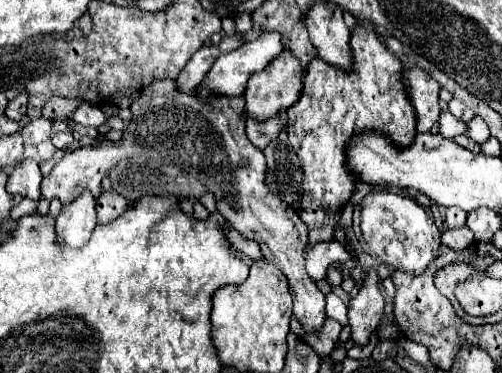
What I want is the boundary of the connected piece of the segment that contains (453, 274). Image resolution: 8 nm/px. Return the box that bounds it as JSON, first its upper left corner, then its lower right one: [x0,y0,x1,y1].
[435,262,478,313]

